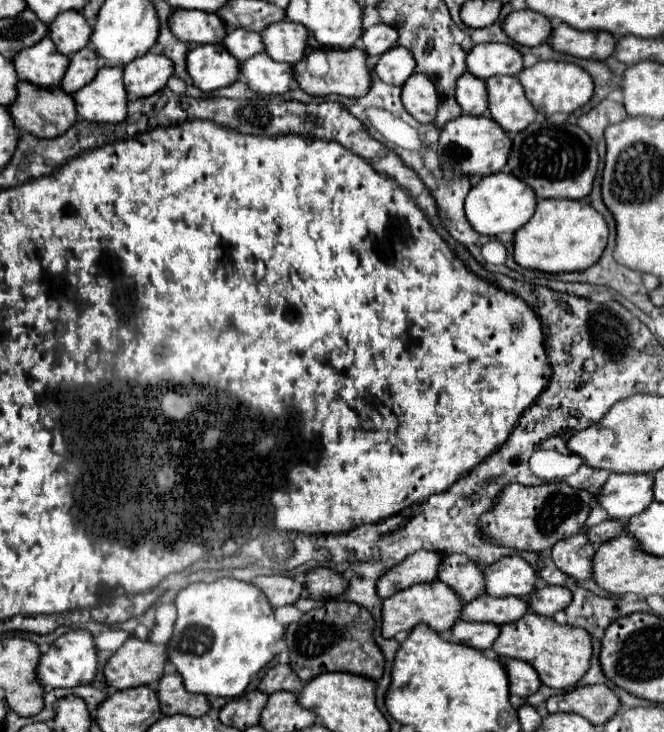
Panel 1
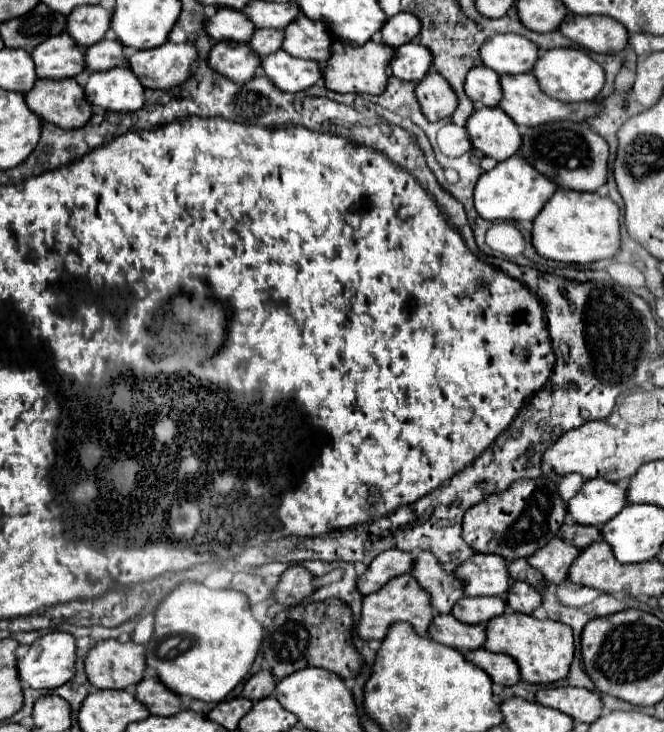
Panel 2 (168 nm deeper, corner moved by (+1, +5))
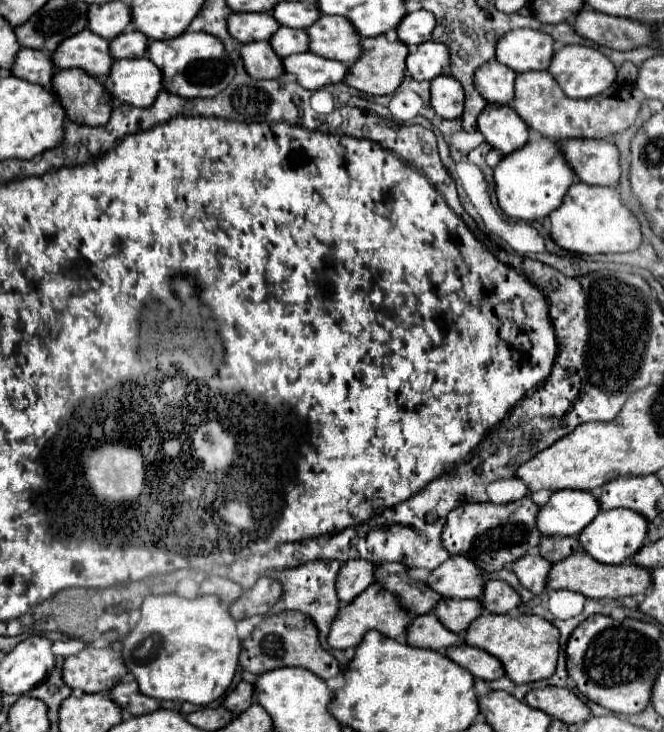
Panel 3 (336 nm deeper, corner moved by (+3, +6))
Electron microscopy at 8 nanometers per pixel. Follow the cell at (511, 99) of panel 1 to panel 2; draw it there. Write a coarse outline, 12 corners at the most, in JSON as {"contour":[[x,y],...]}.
{"contour":[[532,73],[502,75],[500,109],[518,125],[586,121],[598,99],[550,99]]}

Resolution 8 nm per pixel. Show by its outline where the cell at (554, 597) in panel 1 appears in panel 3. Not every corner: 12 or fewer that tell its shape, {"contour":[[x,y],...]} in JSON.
{"contour":[[488,580],[480,602],[490,612],[508,614],[520,594],[504,580]]}

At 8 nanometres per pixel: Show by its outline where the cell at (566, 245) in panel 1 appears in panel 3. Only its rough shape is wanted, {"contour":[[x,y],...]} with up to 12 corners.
{"contour":[[574,182],[550,238],[578,256],[630,252],[640,224],[616,188]]}

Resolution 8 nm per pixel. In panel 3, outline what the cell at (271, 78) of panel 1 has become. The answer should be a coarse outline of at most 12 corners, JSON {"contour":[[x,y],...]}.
{"contour":[[312,52],[282,58],[284,72],[306,90],[342,82],[338,60]]}

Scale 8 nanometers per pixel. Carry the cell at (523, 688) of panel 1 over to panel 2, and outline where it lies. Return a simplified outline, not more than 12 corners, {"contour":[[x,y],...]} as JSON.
{"contour":[[484,647],[464,653],[466,661],[484,669],[498,685],[520,681],[510,655]]}

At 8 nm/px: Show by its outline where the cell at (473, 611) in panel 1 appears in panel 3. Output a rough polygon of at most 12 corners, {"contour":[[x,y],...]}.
{"contour":[[444,598],[434,610],[440,622],[464,634],[484,608],[480,600]]}

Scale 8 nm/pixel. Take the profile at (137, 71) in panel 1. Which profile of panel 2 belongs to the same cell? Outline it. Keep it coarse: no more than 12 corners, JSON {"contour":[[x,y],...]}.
{"contour":[[194,43],[136,51],[130,67],[146,89],[192,77]]}

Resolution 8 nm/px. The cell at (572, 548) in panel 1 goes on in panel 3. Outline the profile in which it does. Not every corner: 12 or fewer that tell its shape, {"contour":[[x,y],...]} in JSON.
{"contour":[[528,554],[512,564],[514,574],[534,594],[544,594],[548,562]]}

